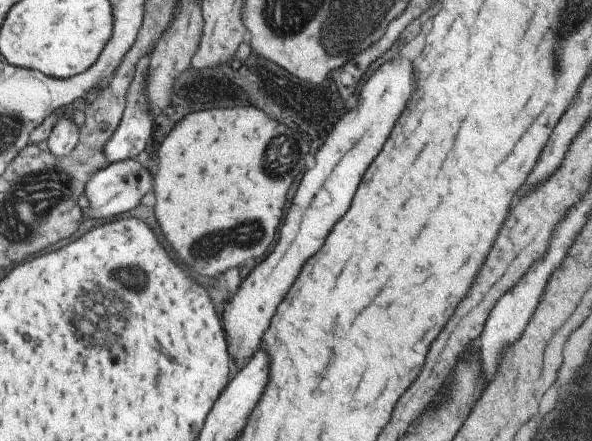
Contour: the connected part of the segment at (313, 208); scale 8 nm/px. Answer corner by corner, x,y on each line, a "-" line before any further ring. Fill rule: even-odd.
402,56
395,59
392,58
378,66
362,84
358,104
352,110
348,110
346,116
340,118
340,122
334,126
322,148
314,154
312,170
304,172
304,176
300,178
292,204
278,230
274,250
250,270
236,292
229,296
224,304
222,322
228,352
234,360
246,360
252,356
278,302
300,272
302,262
322,246
322,240
326,238
328,230
342,216
342,212
346,212
350,198
362,178
362,172
378,154
382,142
388,138
392,124
410,100
416,86
412,63

